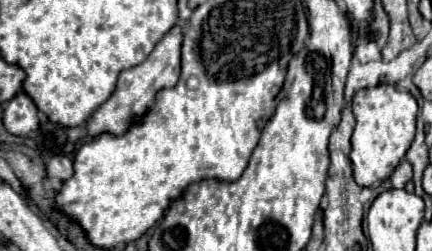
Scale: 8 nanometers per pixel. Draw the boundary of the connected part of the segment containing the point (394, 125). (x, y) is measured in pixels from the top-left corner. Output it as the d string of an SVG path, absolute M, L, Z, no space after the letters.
M376 85L372 89L362 89L354 95L352 101L356 127L352 135L352 169L354 179L360 187L372 187L388 179L398 167L400 159L406 155L416 127L416 99L408 91L398 91L392 85Z

